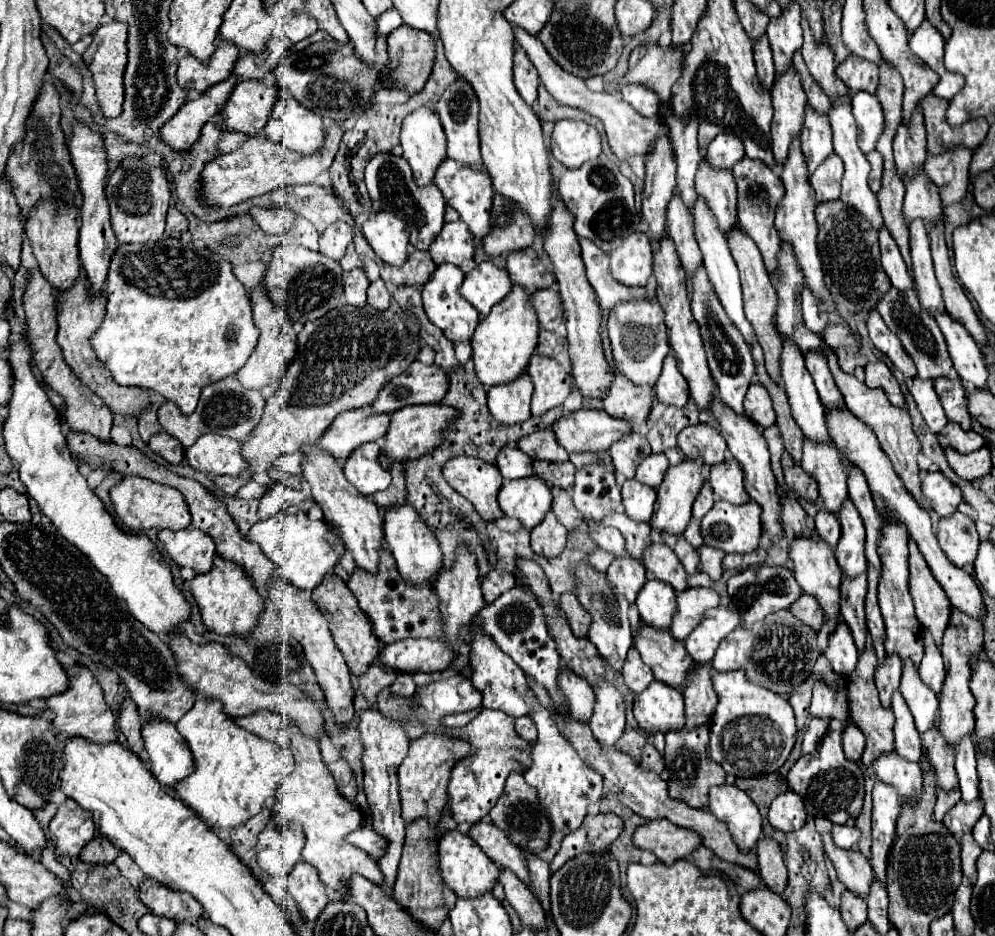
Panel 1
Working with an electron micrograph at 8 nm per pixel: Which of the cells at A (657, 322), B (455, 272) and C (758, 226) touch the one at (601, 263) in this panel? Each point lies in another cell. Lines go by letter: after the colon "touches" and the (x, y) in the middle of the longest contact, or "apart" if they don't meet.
A: touches (626, 300)
B: apart
C: apart

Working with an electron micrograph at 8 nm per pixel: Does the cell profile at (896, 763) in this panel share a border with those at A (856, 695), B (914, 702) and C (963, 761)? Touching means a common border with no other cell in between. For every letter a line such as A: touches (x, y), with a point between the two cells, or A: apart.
A: touches (879, 755)
B: apart
C: apart

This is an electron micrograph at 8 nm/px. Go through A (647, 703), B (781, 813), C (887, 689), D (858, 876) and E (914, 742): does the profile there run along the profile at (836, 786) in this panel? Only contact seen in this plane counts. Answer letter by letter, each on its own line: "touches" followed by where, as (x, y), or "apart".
A: apart
B: touches (802, 800)
C: apart
D: touches (837, 845)
E: apart

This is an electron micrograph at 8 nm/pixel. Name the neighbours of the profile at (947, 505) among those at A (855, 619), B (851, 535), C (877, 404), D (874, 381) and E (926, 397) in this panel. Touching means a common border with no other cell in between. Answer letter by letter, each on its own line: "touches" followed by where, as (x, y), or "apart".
A: apart
B: apart
C: touches (924, 495)
D: apart
E: apart

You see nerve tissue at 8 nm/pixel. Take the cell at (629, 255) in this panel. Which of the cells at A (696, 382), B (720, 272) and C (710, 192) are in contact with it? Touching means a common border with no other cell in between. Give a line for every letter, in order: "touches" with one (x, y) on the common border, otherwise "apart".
A: touches (653, 258)
B: apart
C: apart

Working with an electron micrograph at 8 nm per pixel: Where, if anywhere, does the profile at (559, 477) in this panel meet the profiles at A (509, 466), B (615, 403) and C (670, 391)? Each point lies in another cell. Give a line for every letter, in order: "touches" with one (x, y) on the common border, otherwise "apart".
A: touches (532, 467)
B: apart
C: apart

